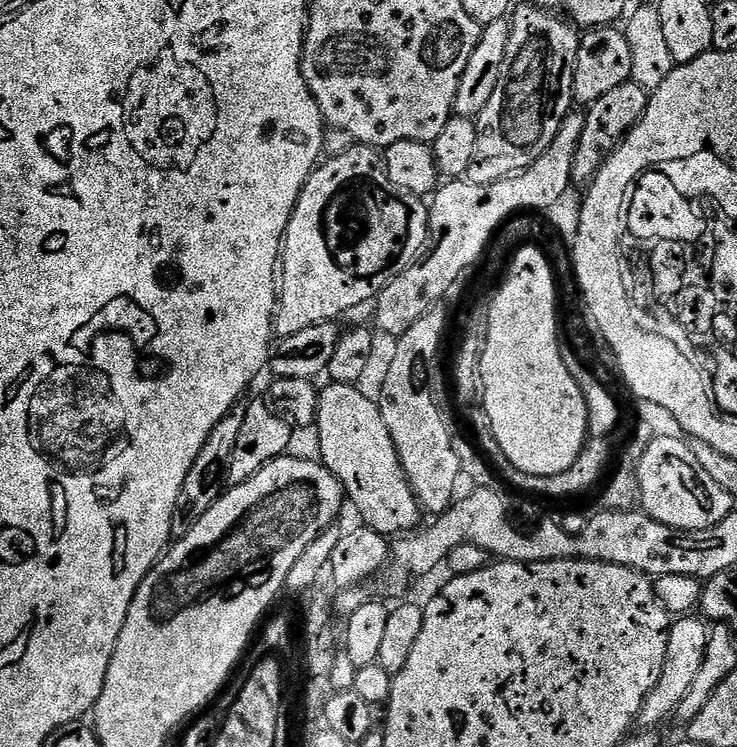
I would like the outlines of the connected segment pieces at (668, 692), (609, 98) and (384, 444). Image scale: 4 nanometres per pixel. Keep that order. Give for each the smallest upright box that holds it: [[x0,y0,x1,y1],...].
[[638,614,709,730],[572,82,649,185],[314,383,422,538]]

